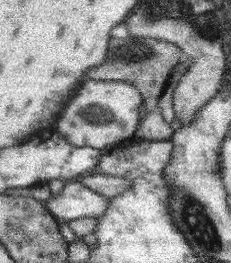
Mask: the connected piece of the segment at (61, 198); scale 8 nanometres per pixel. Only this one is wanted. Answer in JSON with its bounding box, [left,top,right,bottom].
[45,180,110,223]

